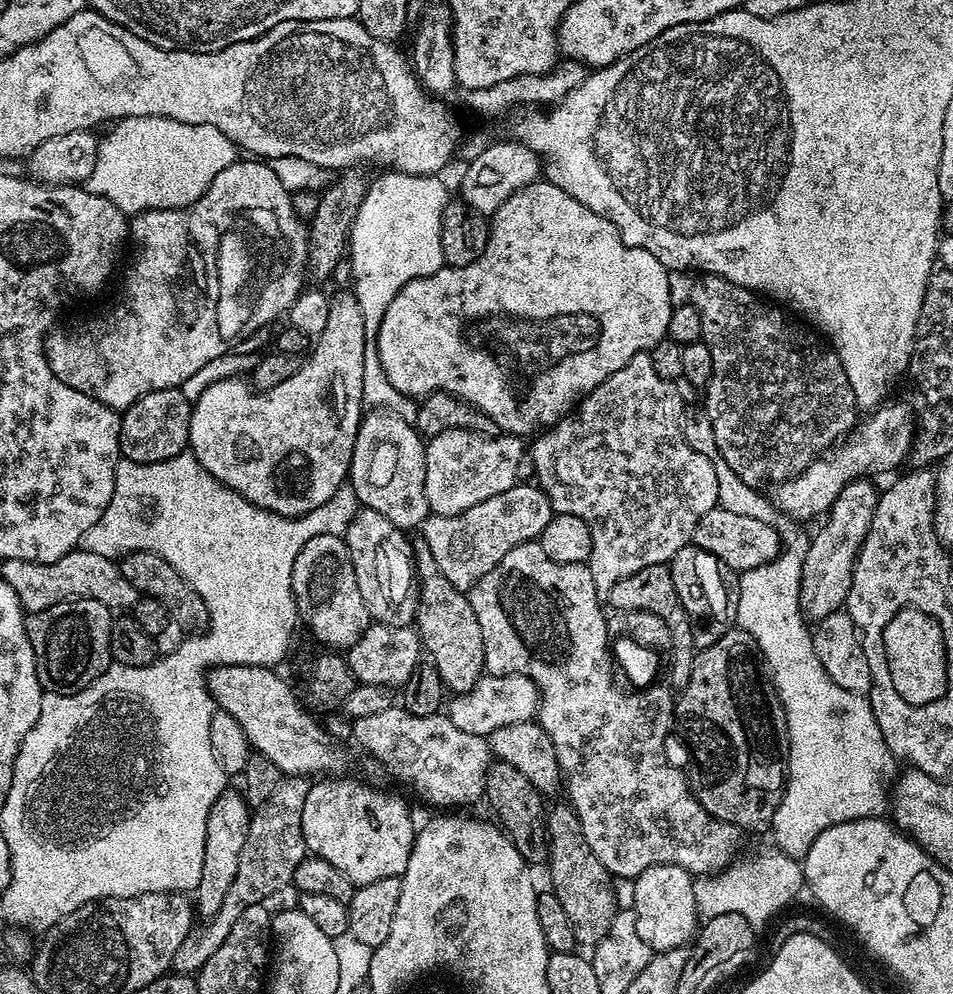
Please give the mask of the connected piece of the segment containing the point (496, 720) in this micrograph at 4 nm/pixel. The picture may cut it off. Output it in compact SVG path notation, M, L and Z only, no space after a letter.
M485 674L469 692L453 695L451 699L446 704L446 715L450 722L454 722L454 726L466 734L486 738L500 726L532 720L540 707L540 689L536 687L536 681L528 676Z

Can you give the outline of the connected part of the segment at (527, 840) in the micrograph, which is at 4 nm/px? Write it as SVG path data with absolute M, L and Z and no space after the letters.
M496 760L488 766L483 799L488 800L493 814L497 816L495 819L499 827L511 838L525 860L543 861L546 856L546 806L540 802L542 794L533 786L530 778L526 778L526 774L521 774L519 770L514 770L514 766Z

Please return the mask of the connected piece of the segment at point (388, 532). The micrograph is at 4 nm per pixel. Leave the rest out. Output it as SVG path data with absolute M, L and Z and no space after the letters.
M361 507L342 537L369 617L395 628L409 627L415 621L418 603L418 581L412 546L409 537L404 536L407 536L405 529L394 526L390 518L378 514L378 510Z

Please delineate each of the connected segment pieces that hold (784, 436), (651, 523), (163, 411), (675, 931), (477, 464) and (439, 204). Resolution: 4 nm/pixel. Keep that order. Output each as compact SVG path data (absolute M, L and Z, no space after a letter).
M700 274L693 279L690 303L702 318L702 339L714 362L710 382L702 392L708 428L720 451L719 459L730 466L742 482L759 489L760 484L775 486L794 478L856 427L856 399L854 390L850 390L850 378L846 378L846 370L842 370L842 362L827 343L819 344L807 332L807 327L799 328L783 307L730 282L725 276L711 274Z
M639 352L634 354L634 358L630 358L630 362L626 362L626 366L622 366L622 370L614 370L614 374L610 374L610 378L606 378L593 392L588 393L568 415L563 416L559 422L551 425L547 431L537 435L531 441L533 444L530 444L530 464L532 460L532 468L536 471L534 480L550 498L553 513L561 512L577 516L590 528L592 549L586 563L594 578L596 595L601 598L607 598L610 590L614 590L614 586L618 582L622 582L622 578L626 578L638 570L646 570L646 566L658 566L672 561L674 554L678 554L678 550L682 550L690 543L694 534L694 526L698 526L702 514L710 514L710 510L714 510L721 503L718 494L717 465L712 464L710 457L703 456L684 437L684 428L680 425L680 411L685 408L686 404L680 399L675 383L660 377L655 372L652 357L648 352Z
M180 388L154 390L138 398L138 402L123 409L120 417L121 457L130 462L153 464L154 462L166 462L180 455L188 448L192 406L193 401L190 396L188 400L187 394Z
M659 864L658 866L650 866L640 876L635 877L633 884L636 885L632 888L630 906L636 911L638 935L642 937L642 942L646 942L646 946L650 946L653 953L685 947L693 939L698 928L698 913L695 904L697 885L694 883L692 873L673 864Z
M448 430L425 443L426 502L429 513L437 516L462 514L502 490L510 490L517 482L520 463L526 460L526 444L521 437L507 434L482 436L478 432Z
M391 170L381 171L379 175L373 184L371 181L367 185L352 229L348 231L346 245L346 260L347 263L352 263L352 276L356 279L354 295L364 315L364 330L369 334L375 334L380 329L380 323L390 302L398 294L398 290L402 290L402 286L406 286L411 280L432 276L439 268L445 267L440 223L442 210L450 203L448 188L440 181L439 175L415 176Z

